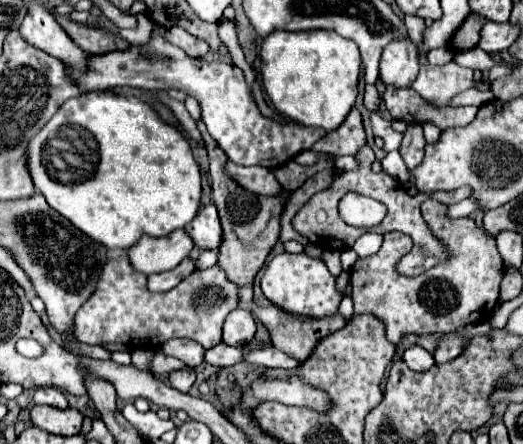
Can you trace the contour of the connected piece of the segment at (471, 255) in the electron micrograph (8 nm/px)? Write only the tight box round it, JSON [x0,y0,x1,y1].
[350,198,504,342]

